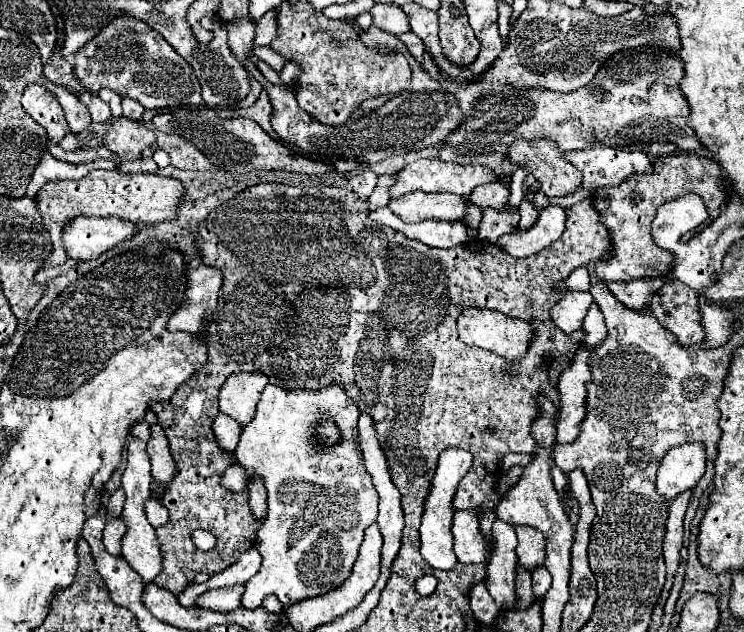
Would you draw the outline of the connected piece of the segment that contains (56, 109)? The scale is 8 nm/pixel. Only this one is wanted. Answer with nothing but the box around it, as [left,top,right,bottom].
[22,84,69,143]

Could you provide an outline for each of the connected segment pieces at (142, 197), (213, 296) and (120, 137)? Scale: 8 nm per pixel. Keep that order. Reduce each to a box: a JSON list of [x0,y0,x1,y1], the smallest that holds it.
[[34,170,184,266],[170,264,222,332],[102,116,156,160]]

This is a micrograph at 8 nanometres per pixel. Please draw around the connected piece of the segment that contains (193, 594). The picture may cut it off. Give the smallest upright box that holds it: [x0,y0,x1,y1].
[180,584,208,608]

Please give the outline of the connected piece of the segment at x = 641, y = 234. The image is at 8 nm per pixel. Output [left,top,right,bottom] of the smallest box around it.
[592,154,726,282]

